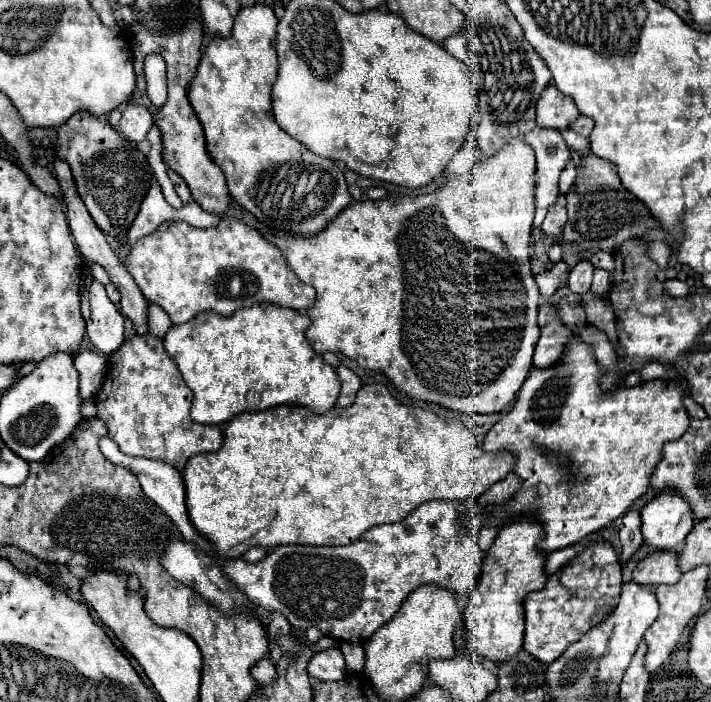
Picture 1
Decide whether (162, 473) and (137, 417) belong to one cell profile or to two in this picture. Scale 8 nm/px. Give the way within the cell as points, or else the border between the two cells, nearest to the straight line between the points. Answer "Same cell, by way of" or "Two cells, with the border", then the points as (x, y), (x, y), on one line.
Two cells, with the border (107, 435), (128, 456), (161, 460), (163, 463), (169, 464), (182, 472)

